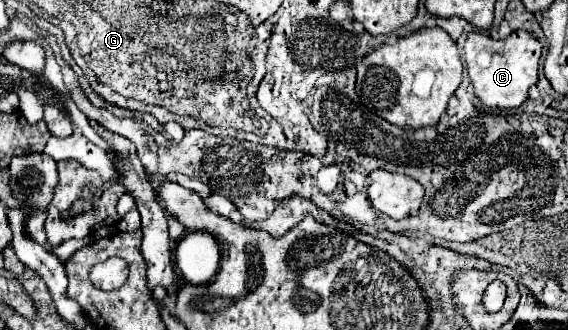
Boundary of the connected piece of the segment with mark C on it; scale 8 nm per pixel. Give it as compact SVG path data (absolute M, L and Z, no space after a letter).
M524 29L514 31L506 39L494 39L488 33L480 33L480 31L468 33L466 45L464 45L464 59L466 59L466 65L468 65L470 83L474 85L476 97L490 109L514 109L514 107L520 107L528 99L528 89L538 81L540 53L542 53L542 43L538 39L534 39Z

